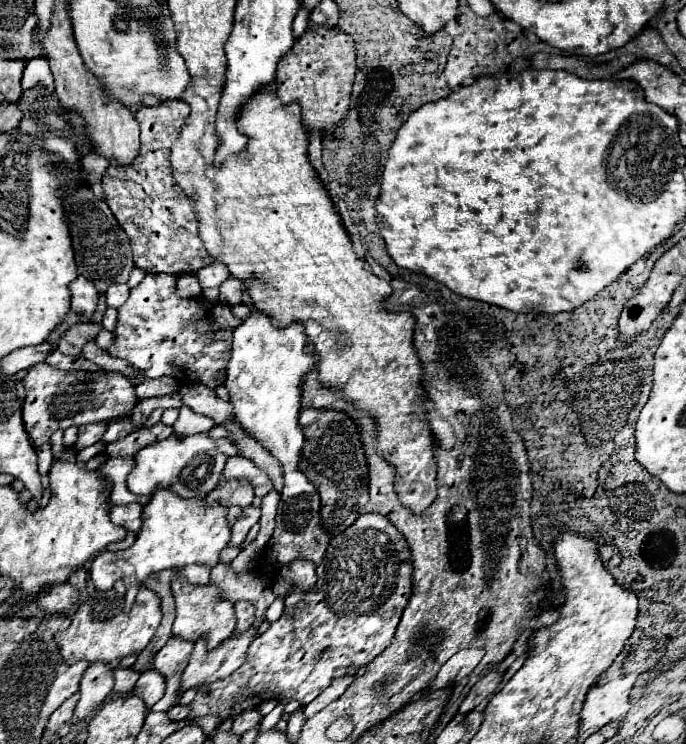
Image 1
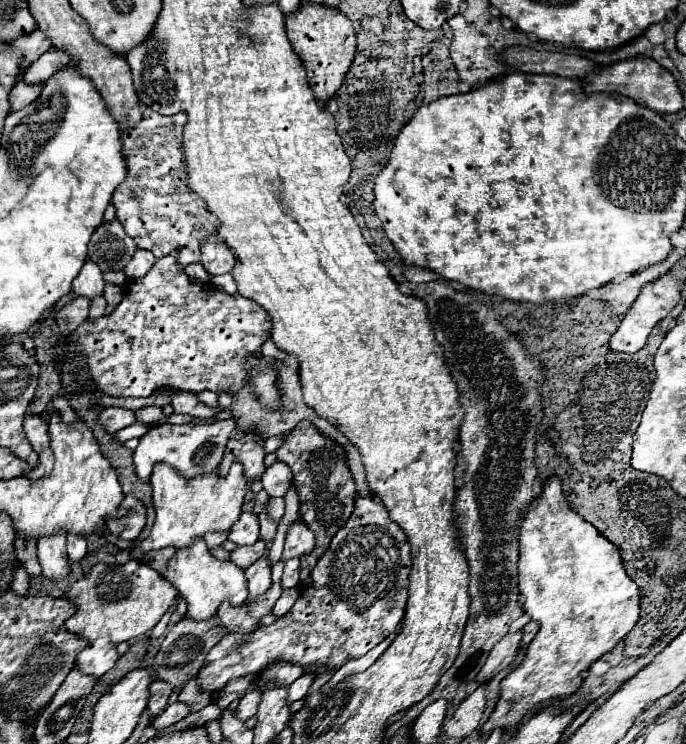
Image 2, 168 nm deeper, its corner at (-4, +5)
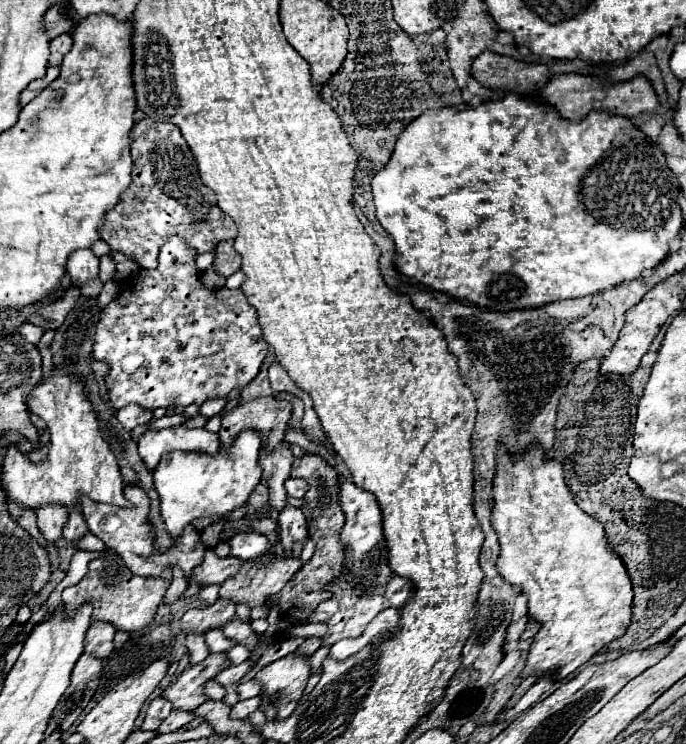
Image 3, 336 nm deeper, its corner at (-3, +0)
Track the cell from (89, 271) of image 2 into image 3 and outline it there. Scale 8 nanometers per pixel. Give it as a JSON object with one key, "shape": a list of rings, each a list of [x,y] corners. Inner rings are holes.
{"shape":[[[78,249],[70,255],[66,271],[72,277],[72,285],[82,285],[86,279],[98,277],[98,257],[90,249]]]}

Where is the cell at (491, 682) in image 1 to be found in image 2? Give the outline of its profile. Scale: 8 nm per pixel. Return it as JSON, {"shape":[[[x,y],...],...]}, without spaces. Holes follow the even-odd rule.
{"shape":[[[521,632],[515,634],[507,634],[507,638],[503,638],[489,654],[485,666],[481,668],[481,672],[477,674],[477,682],[483,686],[489,680],[493,680],[501,670],[505,670],[517,656],[519,650],[519,640],[521,640]]]}

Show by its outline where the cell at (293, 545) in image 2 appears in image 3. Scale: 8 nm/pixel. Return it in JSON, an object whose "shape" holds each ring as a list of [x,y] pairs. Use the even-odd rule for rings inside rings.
{"shape":[[[286,505],[280,515],[278,515],[278,521],[280,521],[280,535],[282,535],[282,547],[288,547],[292,549],[292,545],[296,541],[302,541],[306,543],[308,539],[308,529],[306,529],[306,517],[300,509],[292,507],[292,505]]]}

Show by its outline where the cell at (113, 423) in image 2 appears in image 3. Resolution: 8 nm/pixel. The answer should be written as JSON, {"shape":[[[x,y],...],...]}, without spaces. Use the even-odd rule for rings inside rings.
{"shape":[[[126,405],[118,411],[118,421],[124,425],[124,429],[132,431],[134,427],[138,425],[146,425],[152,421],[152,411],[150,409],[144,409],[142,405]]]}

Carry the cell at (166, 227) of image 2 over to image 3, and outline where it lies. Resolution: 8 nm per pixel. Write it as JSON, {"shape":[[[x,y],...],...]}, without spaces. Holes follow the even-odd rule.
{"shape":[[[146,117],[136,123],[132,137],[134,137],[134,143],[132,143],[132,161],[134,161],[132,181],[130,181],[128,189],[122,193],[118,205],[106,213],[104,225],[100,229],[100,239],[106,241],[112,251],[120,251],[124,255],[134,257],[138,261],[138,265],[144,269],[154,269],[158,263],[158,249],[172,235],[188,233],[188,243],[200,253],[212,251],[220,241],[234,239],[234,235],[238,235],[234,221],[218,207],[216,195],[202,183],[194,155],[176,125],[158,123],[158,121]]]}

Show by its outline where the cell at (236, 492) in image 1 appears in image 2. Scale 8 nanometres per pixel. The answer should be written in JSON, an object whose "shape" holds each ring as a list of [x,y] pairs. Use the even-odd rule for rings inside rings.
{"shape":[[[247,432],[243,436],[229,438],[223,462],[221,462],[217,472],[219,472],[219,476],[225,476],[233,462],[241,462],[245,478],[251,480],[257,474],[259,476],[263,474],[263,470],[265,470],[263,458],[265,458],[265,450],[263,450],[263,444],[261,444],[261,436],[257,436],[253,432]]]}

